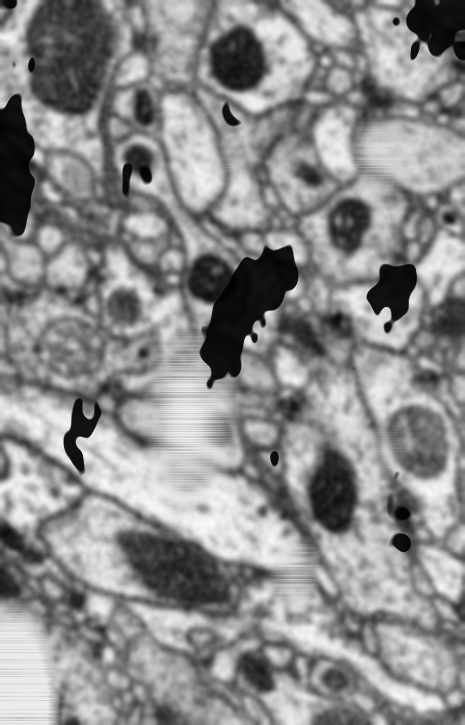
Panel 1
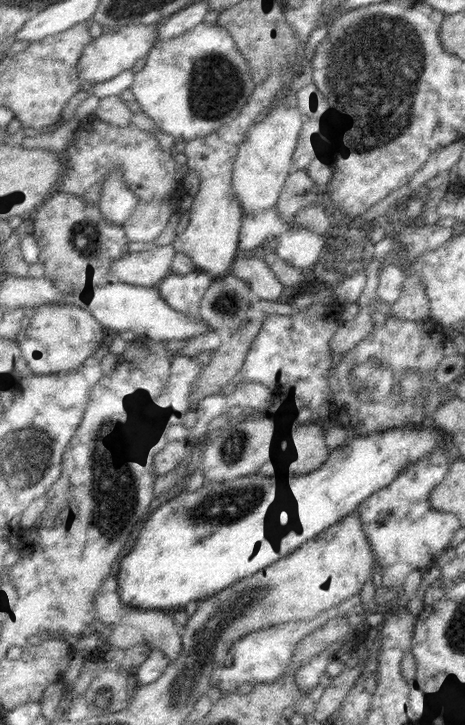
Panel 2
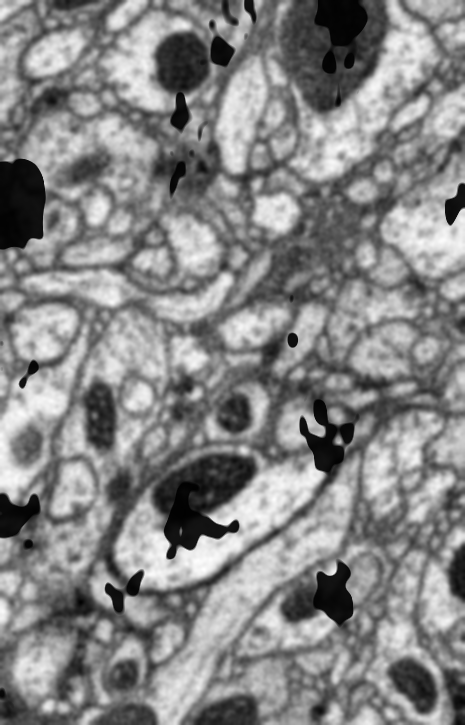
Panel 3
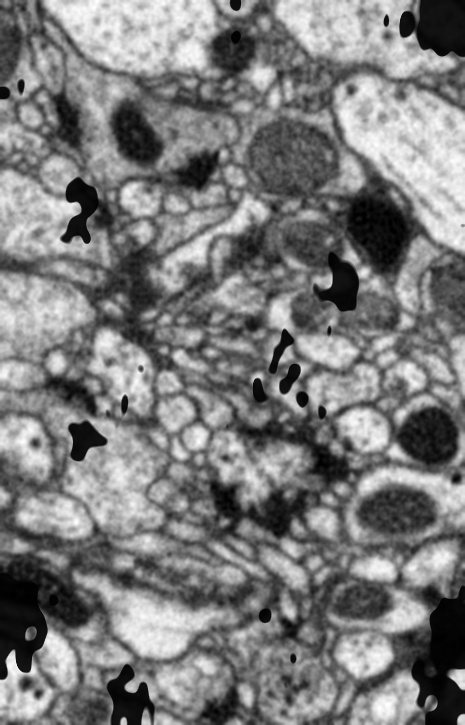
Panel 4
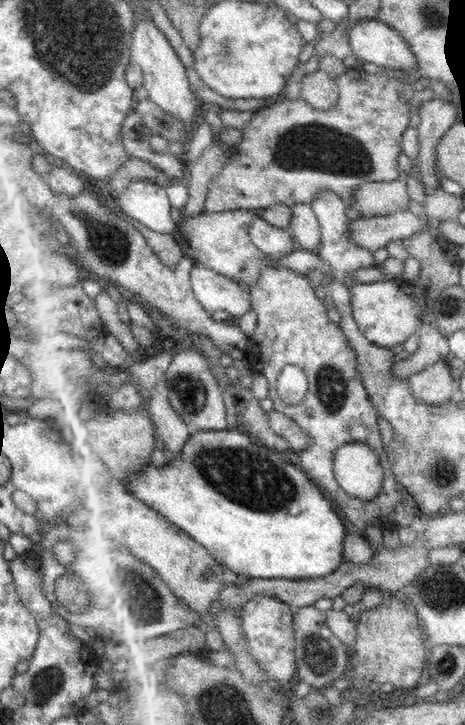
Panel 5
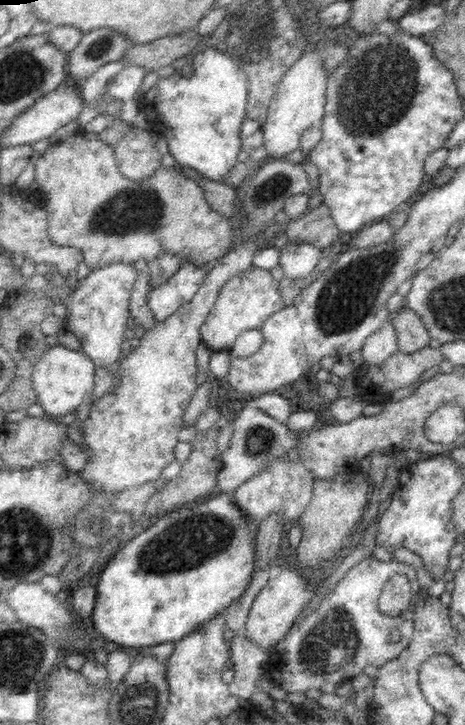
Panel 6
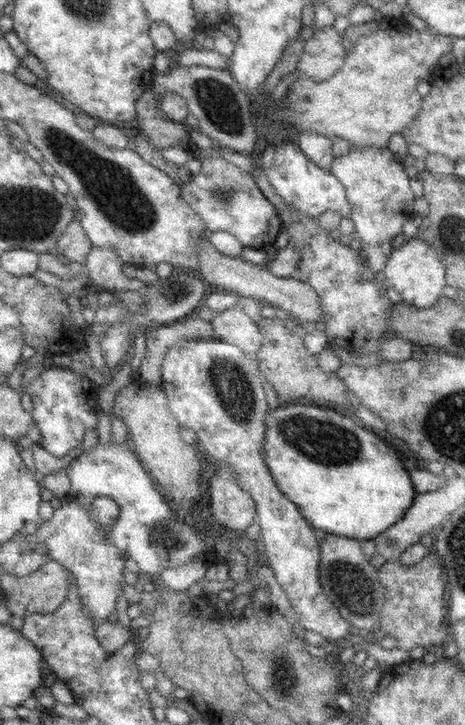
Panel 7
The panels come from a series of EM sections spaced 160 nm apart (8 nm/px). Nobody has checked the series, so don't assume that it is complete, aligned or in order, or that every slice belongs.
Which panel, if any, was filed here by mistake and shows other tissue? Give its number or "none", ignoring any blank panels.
4

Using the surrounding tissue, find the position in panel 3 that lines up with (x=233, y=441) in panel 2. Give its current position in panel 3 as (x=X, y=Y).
(x=226, y=415)

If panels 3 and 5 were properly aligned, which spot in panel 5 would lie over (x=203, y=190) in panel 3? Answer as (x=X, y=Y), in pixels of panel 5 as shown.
(x=214, y=180)

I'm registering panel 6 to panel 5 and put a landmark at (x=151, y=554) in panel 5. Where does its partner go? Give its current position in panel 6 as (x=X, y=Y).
(x=300, y=614)

